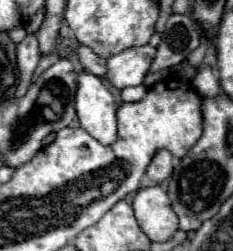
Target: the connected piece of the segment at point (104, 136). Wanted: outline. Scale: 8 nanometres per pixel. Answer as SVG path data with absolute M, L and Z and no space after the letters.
M86 70L78 74L76 112L80 126L102 144L116 140L116 108L114 96L98 76Z

